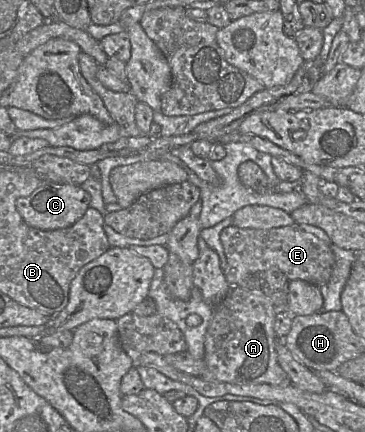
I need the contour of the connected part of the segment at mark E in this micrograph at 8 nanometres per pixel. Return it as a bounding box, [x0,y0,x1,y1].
[220,223,335,287]

